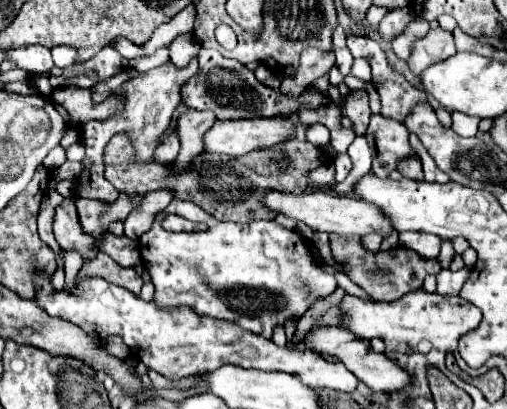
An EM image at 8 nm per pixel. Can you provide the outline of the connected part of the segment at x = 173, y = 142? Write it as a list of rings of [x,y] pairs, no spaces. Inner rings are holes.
[[[172,133],[164,145],[158,145],[158,147],[156,147],[156,151],[154,151],[154,161],[164,163],[164,165],[172,165],[174,159],[176,159],[176,155],[178,155],[178,149],[180,149],[180,141],[178,141],[178,137]]]

